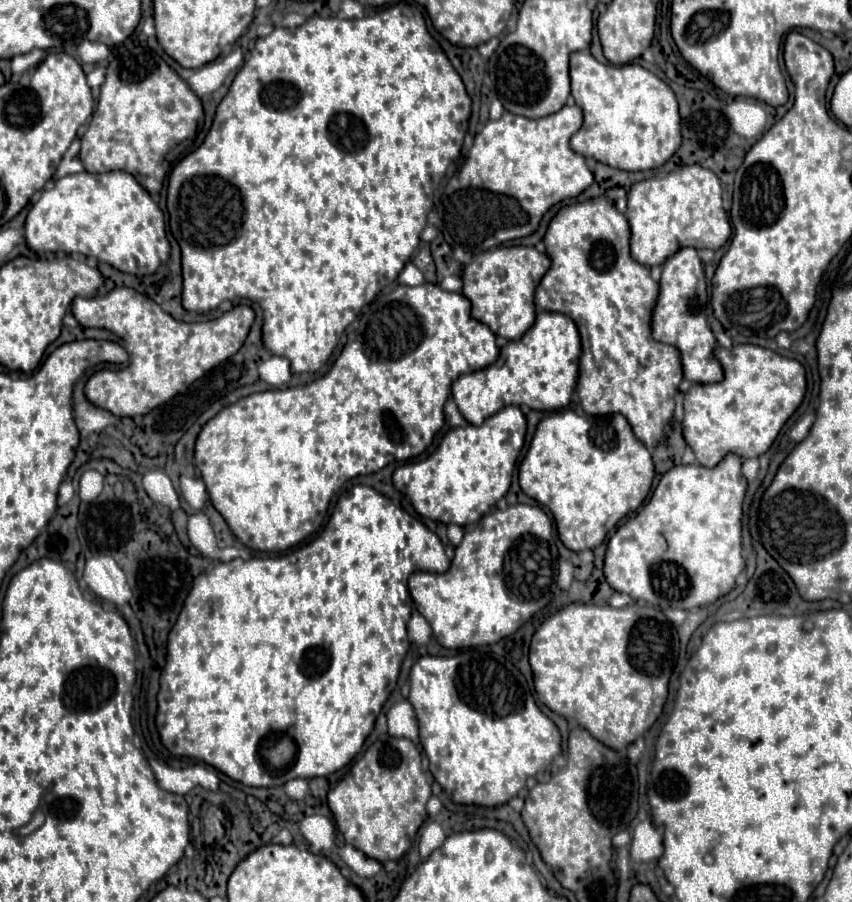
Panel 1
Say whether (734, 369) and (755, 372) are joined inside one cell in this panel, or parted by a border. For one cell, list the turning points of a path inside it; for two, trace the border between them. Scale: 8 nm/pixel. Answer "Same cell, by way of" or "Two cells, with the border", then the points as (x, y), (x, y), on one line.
Same cell, by way of (744, 367)

